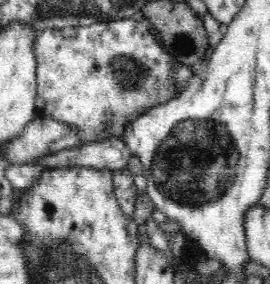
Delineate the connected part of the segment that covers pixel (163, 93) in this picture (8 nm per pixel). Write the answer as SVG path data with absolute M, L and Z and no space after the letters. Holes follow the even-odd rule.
M129 17L101 21L84 27L39 31L33 44L34 56L37 58L36 110L38 115L71 125L79 133L81 143L92 143L109 137L122 138L123 126L127 126L139 115L151 111L153 107L175 98L176 86L172 78L175 59L160 42L153 38L148 25L147 20ZM111 122L114 127L107 129L107 124Z

